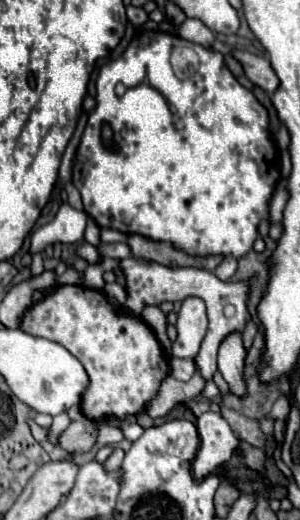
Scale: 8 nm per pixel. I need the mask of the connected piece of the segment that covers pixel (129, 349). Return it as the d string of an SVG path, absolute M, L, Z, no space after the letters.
M69 284L57 286L25 310L19 330L65 346L83 364L89 376L89 384L81 396L81 414L93 422L107 418L123 420L125 416L137 416L157 396L159 384L169 376L169 358L165 356L163 346L159 344L153 328L143 318L125 312L121 306L111 304L109 296L103 290Z

